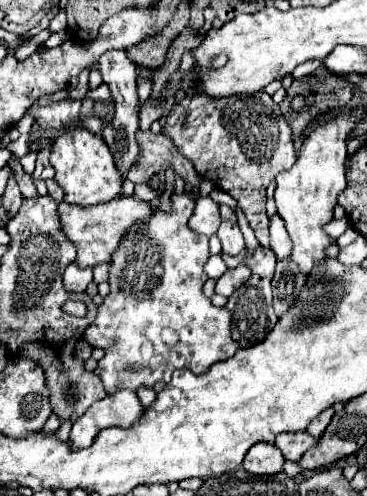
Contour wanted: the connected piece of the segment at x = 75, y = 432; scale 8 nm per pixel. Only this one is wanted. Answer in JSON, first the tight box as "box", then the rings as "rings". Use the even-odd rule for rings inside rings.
{"box":[71,390,143,448],"rings":[[[119,390],[113,396],[105,396],[95,402],[87,412],[73,424],[71,444],[77,448],[91,446],[95,436],[109,426],[131,426],[139,414],[143,412],[143,404],[133,390]]]}

